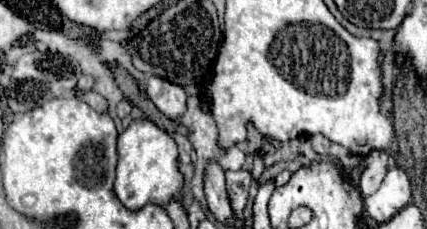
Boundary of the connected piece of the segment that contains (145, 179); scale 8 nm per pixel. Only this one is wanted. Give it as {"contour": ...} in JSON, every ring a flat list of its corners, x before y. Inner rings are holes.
{"contour":[[133,121,117,139,117,169,113,193,129,211,139,211,145,205,167,205,171,197,181,199,183,175,177,167,177,145,151,121]]}

